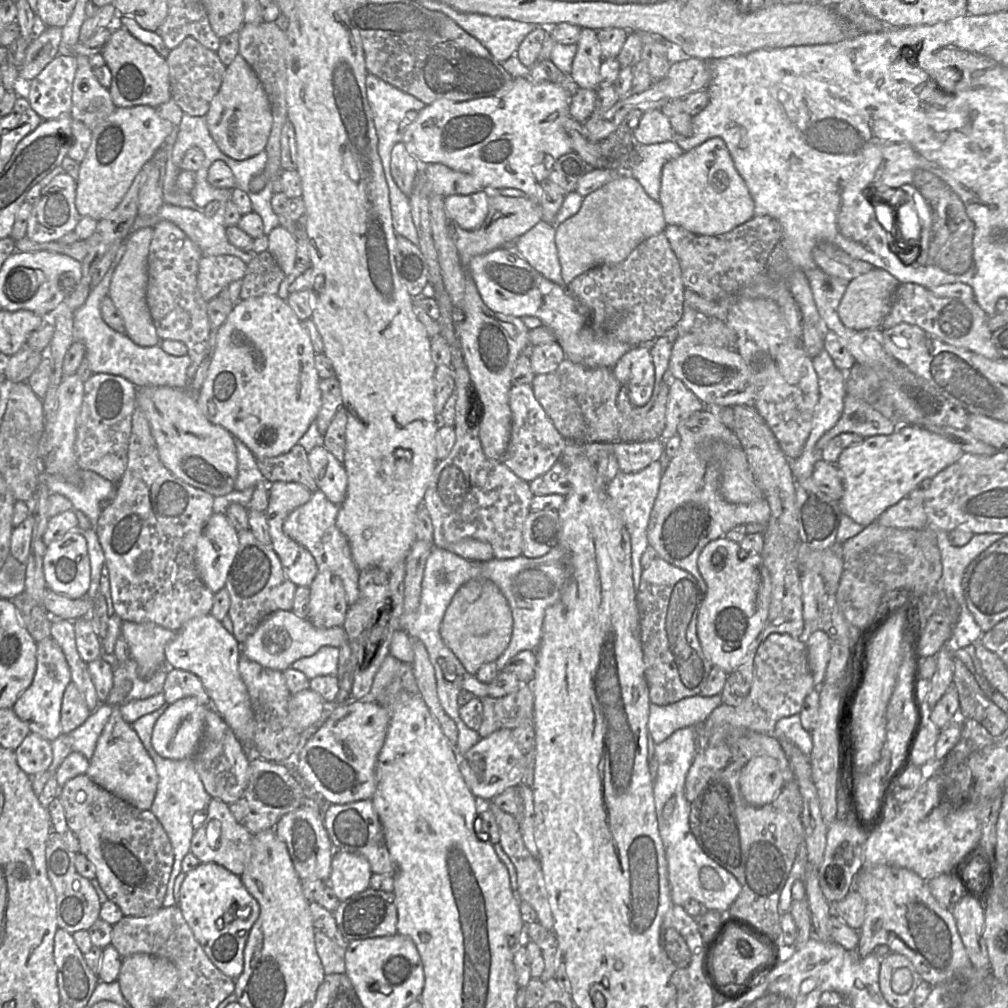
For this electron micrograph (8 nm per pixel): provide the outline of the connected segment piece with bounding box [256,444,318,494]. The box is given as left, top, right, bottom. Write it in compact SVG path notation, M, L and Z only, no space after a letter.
M298 444L288 453L273 458L258 458L256 462L266 484L295 482L306 487L311 494L318 490L308 462L308 454Z

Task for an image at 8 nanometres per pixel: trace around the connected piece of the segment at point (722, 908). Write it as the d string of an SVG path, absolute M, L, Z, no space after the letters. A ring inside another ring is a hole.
M687 726L676 730L661 743L655 744L654 757L658 763L658 770L653 783L655 810L659 834L663 841L666 852L668 880L673 903L684 906L687 900L694 899L703 906L704 910L716 910L721 913L725 913L739 896L742 889L741 884L733 874L716 863L702 850L696 841L695 836L691 832L689 823L691 803L685 797L685 781L689 768L696 754L696 734L697 727ZM704 867L709 867L716 871L723 883L723 887L721 889L706 889L702 886L699 875L701 869Z

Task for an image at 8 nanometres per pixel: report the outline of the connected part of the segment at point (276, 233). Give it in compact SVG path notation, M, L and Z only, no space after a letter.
M278 226L268 235L268 252L277 261L284 274L289 275L296 266L297 240L292 234Z

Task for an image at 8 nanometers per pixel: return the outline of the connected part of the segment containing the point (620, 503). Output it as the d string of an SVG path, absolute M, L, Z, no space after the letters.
M658 460L635 473L622 473L619 471L606 487L606 492L619 510L625 527L630 535L635 593L638 591L640 585L642 572L641 557L649 545L647 540L648 525L653 504L659 490L661 476L662 466L661 462Z

